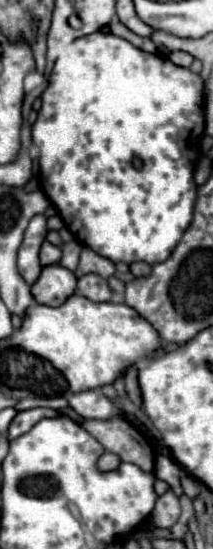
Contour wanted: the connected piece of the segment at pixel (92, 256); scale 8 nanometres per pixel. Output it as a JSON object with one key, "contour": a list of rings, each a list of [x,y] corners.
{"contour":[[[85,248],[83,256],[81,256],[81,262],[79,262],[79,268],[75,270],[75,276],[81,278],[83,274],[89,274],[89,272],[99,274],[103,278],[109,278],[115,272],[115,264],[111,260],[95,254],[91,248]]]}

